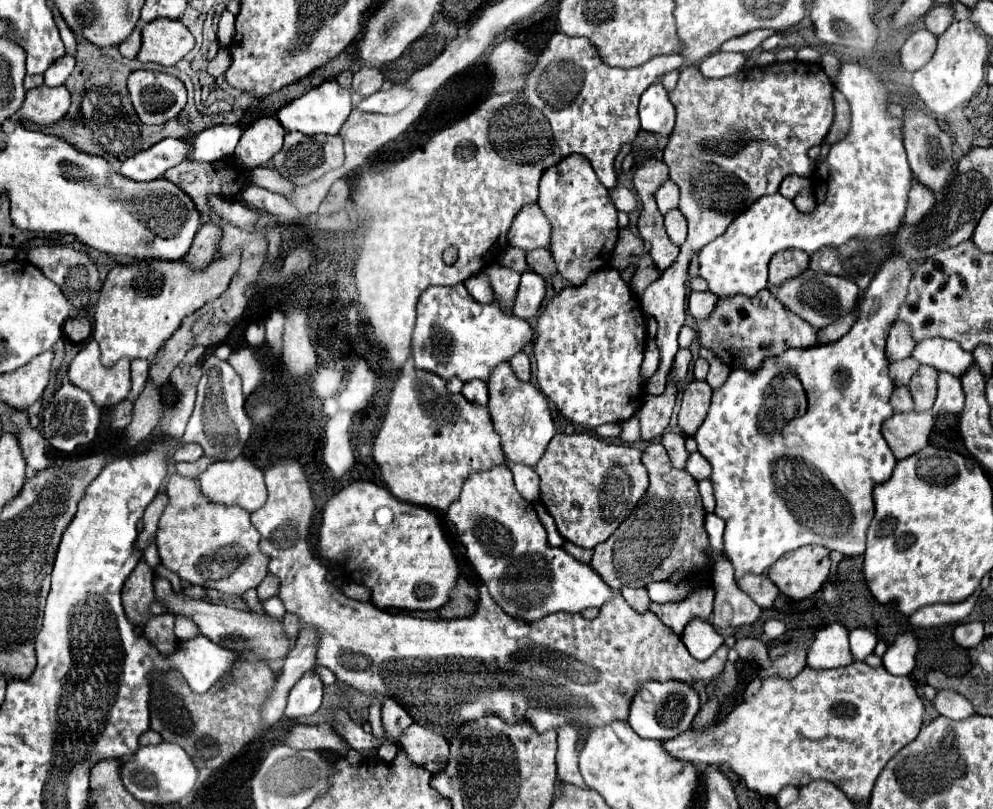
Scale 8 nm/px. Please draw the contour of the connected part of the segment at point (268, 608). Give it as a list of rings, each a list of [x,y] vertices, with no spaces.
[[[277,596],[271,598],[271,600],[265,600],[265,602],[263,602],[263,608],[265,608],[265,612],[267,612],[269,616],[273,616],[273,618],[277,618],[277,620],[281,620],[281,618],[285,616],[283,602],[281,602]]]

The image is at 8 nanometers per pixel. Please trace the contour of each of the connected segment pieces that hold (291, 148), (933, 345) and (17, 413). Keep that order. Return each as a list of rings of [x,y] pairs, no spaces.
[[[287,132],[283,148],[273,156],[273,168],[293,184],[309,184],[321,178],[325,172],[339,168],[343,164],[343,158],[345,154],[341,136],[329,136],[329,134],[307,136],[301,132]]]
[[[945,338],[923,340],[923,344],[915,346],[913,358],[919,360],[921,364],[933,366],[939,372],[941,370],[949,372],[957,378],[961,378],[973,364],[973,354],[963,352],[959,344],[955,344],[953,340],[945,340]]]
[[[13,410],[11,422],[19,430],[19,444],[23,448],[26,460],[26,481],[45,468],[57,466],[56,461],[47,455],[45,439],[41,436],[41,432],[29,424],[29,416],[25,410]]]

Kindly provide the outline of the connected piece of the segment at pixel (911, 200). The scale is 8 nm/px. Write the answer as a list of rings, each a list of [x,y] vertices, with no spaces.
[[[913,178],[913,180],[911,180],[909,198],[907,198],[905,222],[907,222],[907,224],[917,224],[917,222],[927,214],[927,210],[933,208],[933,202],[935,202],[933,192]]]

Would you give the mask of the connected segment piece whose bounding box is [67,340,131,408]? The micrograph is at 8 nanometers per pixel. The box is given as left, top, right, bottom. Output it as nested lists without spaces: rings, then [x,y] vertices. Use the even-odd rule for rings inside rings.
[[[89,340],[83,350],[73,358],[67,378],[95,400],[99,408],[109,408],[127,398],[131,390],[129,376],[129,360],[123,358],[113,368],[105,368],[101,364],[99,344]]]

